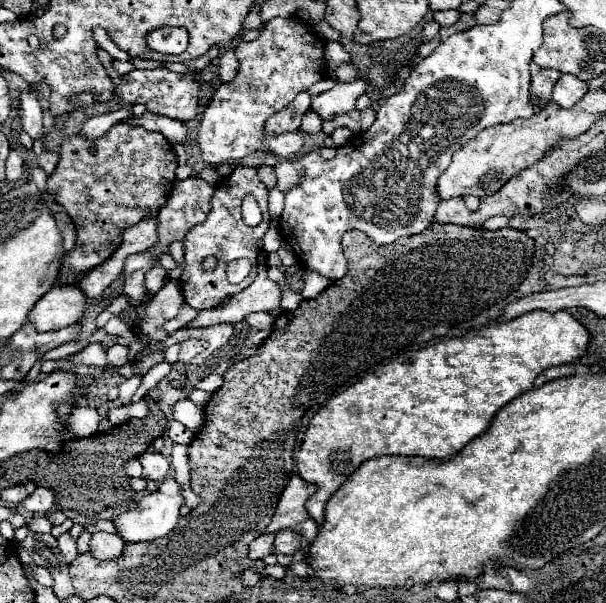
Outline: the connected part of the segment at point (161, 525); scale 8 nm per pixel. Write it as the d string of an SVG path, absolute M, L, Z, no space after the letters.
M165 479L161 487L149 495L145 495L135 509L129 509L125 513L119 513L113 517L113 525L117 529L117 535L127 543L139 543L139 541L153 541L159 537L165 537L179 519L179 507L183 505L183 497L179 495L179 483L175 479Z

